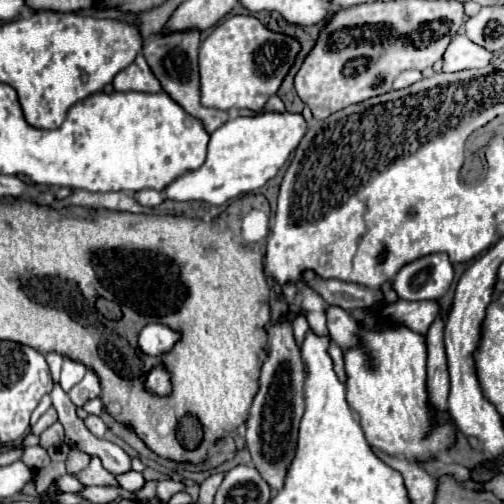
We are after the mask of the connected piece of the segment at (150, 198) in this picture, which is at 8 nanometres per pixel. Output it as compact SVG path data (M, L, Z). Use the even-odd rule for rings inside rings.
M138 190L138 192L134 192L132 196L134 196L134 200L140 202L142 206L156 206L156 204L160 204L160 202L164 200L162 194L160 194L160 192L154 192L154 190Z

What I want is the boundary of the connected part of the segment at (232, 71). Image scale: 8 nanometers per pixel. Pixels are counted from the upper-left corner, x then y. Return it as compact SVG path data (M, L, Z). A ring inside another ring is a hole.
M230 16L200 44L202 104L218 110L260 110L278 92L298 50L300 44L294 38L264 28L258 18Z

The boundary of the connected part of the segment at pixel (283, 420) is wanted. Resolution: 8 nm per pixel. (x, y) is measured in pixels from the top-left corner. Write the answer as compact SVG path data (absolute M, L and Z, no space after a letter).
M288 322L270 328L268 332L268 356L262 364L258 378L258 392L252 400L248 420L246 420L246 446L252 454L254 466L260 470L262 478L274 488L282 490L288 468L294 460L298 446L298 428L304 416L304 364L300 350L292 336L292 326Z

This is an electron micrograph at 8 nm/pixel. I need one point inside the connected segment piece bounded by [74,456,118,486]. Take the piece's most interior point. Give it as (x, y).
(96, 474)

